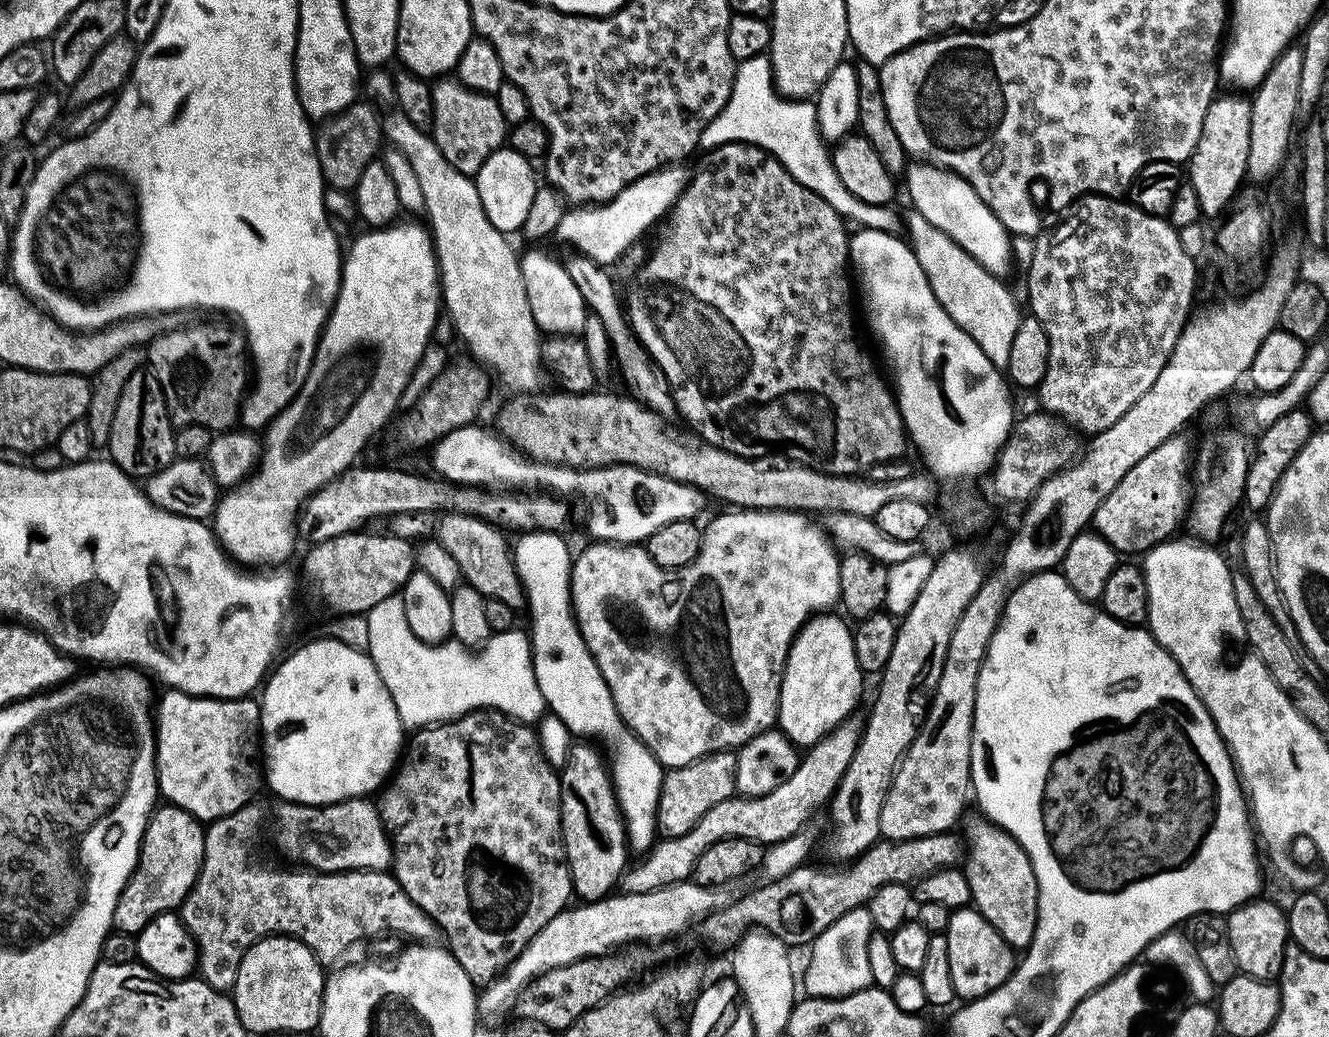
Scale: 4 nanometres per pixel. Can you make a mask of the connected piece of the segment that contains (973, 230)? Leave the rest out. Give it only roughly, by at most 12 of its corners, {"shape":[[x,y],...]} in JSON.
{"shape":[[909,163],[911,207],[989,274],[1014,264],[1008,229],[948,168]]}

